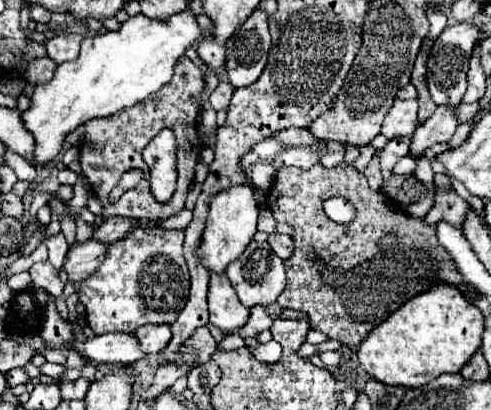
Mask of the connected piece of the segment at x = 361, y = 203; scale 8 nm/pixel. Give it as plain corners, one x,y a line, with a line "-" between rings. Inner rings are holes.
349,164
331,170
323,166
313,166
309,170
283,168
277,172
265,202
277,222
287,222
295,230
295,252
291,258
285,260
287,286
277,302
283,308
307,314
311,328
323,332
329,340
339,340
341,344
355,350
367,338
369,330
379,326
403,302
407,302
421,290
427,290
433,282
443,280
455,284
465,294
465,286
461,286
461,276
457,274
453,260
449,258
447,250
437,242
435,226
425,226
423,220
409,218
401,210
395,210
391,206
391,198
383,192
373,192
367,184
367,178
357,174
-
331,196
345,196
355,206
355,218
349,224
337,224
325,214
323,202
-
387,232
395,232
399,236
399,248
377,248
377,240

